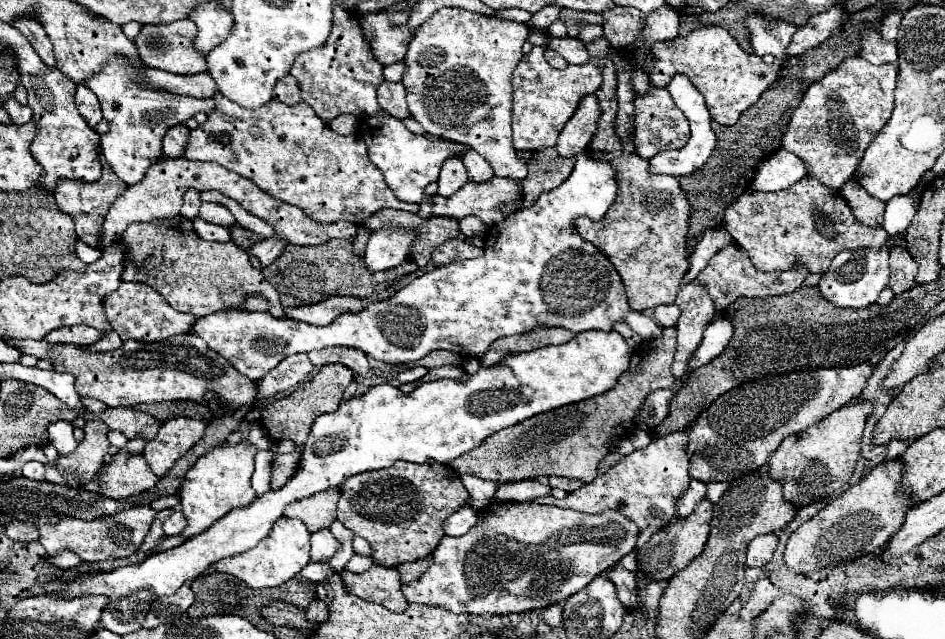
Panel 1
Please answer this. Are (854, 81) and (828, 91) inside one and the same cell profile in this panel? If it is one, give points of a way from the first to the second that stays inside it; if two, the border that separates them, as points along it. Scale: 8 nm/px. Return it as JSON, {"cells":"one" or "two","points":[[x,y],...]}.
{"cells":"one","points":[[827,87]]}

